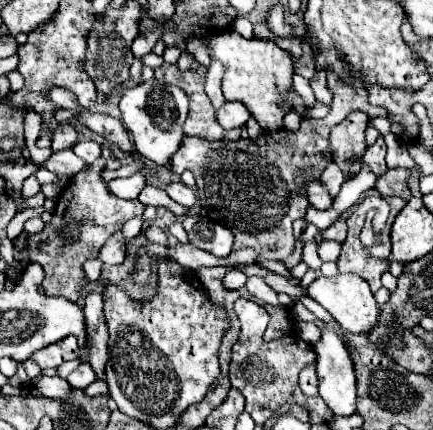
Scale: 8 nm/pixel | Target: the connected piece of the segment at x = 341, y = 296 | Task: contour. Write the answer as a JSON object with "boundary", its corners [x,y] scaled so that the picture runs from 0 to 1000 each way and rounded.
{"boundary":[[[774,637],[769,647],[732,647],[723,660],[709,665],[714,688],[737,702],[778,749],[792,767],[811,777],[843,777],[875,749],[875,712],[857,684],[857,670],[843,651],[815,637]]]}

